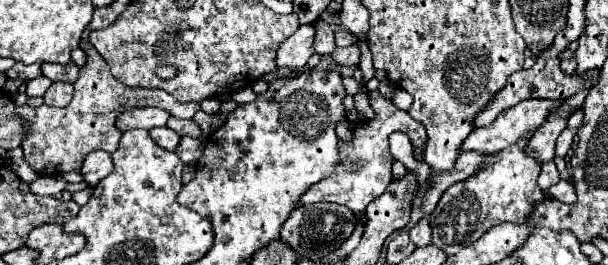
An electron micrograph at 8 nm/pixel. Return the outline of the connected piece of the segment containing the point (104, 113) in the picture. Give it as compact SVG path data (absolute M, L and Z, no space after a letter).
M80 41L80 49L86 53L86 65L80 69L78 81L74 83L74 99L68 107L56 109L56 107L30 107L22 105L18 107L18 117L28 123L26 139L22 141L24 159L32 165L32 169L38 175L62 175L68 171L80 171L82 159L94 151L102 149L108 153L114 153L120 143L120 131L114 127L118 115L132 107L160 107L170 109L170 115L178 119L192 119L196 111L200 111L200 103L178 103L172 95L164 95L164 91L144 91L144 89L130 89L114 75L110 75L110 67L106 67L106 61L88 41Z

